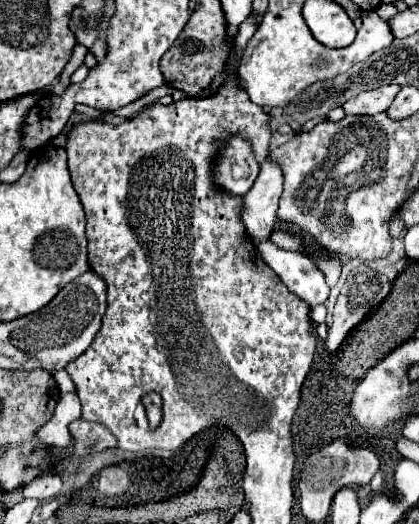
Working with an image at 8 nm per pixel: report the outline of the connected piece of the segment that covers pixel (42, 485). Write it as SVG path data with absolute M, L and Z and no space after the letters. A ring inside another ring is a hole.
M41 475L33 483L23 487L23 495L31 497L31 499L37 499L37 501L51 501L59 495L61 485L63 485L61 479L51 477L51 475Z

